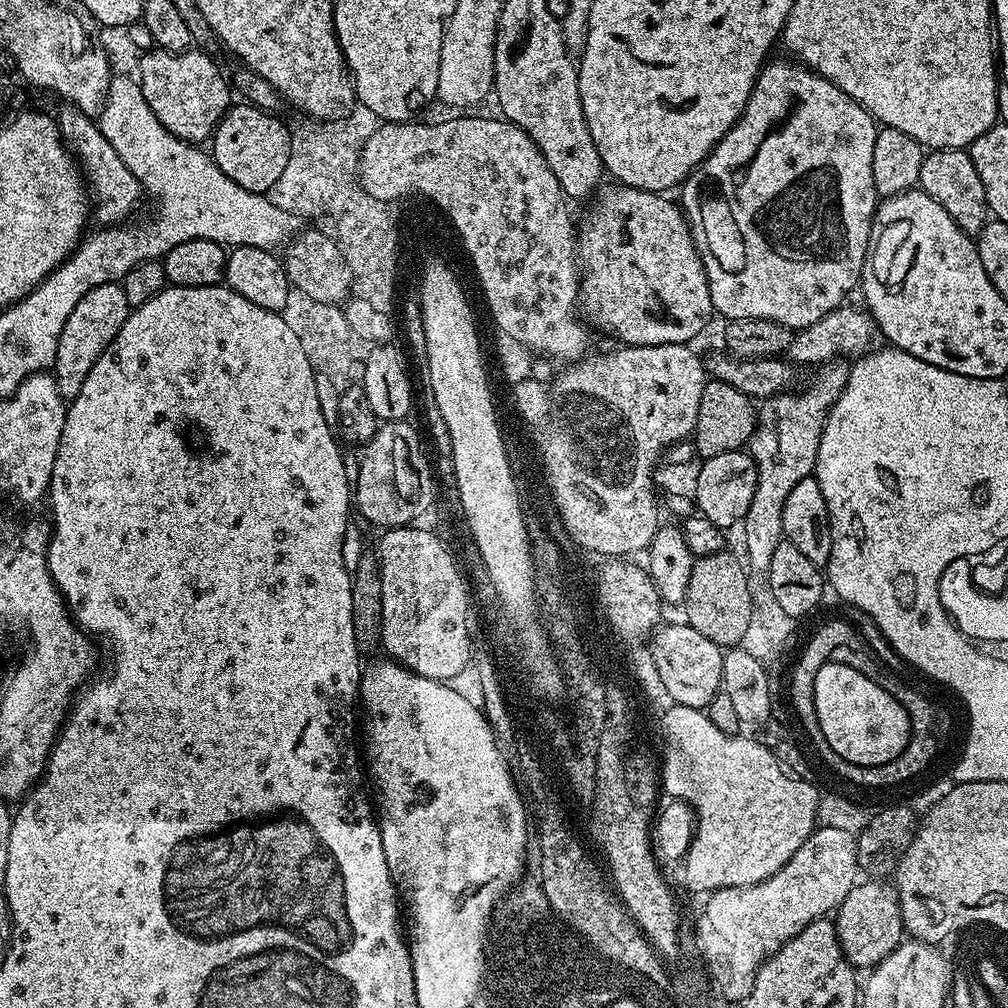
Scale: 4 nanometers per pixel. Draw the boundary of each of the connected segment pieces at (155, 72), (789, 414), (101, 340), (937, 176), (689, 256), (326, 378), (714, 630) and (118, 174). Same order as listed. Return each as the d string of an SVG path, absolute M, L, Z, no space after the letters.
M149 50L140 58L140 89L150 110L154 110L154 118L158 118L158 122L178 138L189 142L207 141L233 103L229 81L228 84L224 81L219 66L212 61L215 59L199 50Z
M833 359L815 369L816 377L805 392L789 390L769 397L759 405L756 414L756 429L746 448L758 470L758 482L750 510L742 523L746 532L746 564L753 573L767 573L774 550L784 540L782 530L782 506L790 490L802 482L802 478L816 471L820 435L828 411L838 402L848 381L849 365L843 359Z
M119 283L94 286L90 294L74 306L70 318L66 318L66 326L62 326L62 334L58 338L58 354L54 365L56 384L65 398L71 398L82 390L82 382L86 382L86 374L90 374L90 366L98 362L98 358L114 342L118 330L122 330L122 322L126 322L130 306L126 302L126 294Z
M938 148L929 151L922 162L918 188L930 198L934 198L934 202L938 202L938 206L942 206L942 210L946 210L950 218L954 218L956 225L967 236L979 236L981 230L988 225L990 213L986 190L982 187L982 178L978 178L978 166L974 166L967 150Z
M619 182L609 183L601 187L595 193L591 201L592 209L588 217L578 228L578 263L580 266L580 298L579 307L582 309L582 316L593 329L601 328L612 336L620 339L619 343L624 346L658 346L659 344L688 344L708 324L708 319L713 319L714 309L710 298L710 286L706 278L706 270L702 266L702 258L692 241L692 235L688 229L688 220L675 199L658 192L647 192L637 188L627 188Z
M289 287L286 306L281 312L281 316L290 330L297 335L298 342L301 343L302 350L306 353L306 358L310 360L312 369L315 371L317 388L324 385L333 388L337 402L342 404L343 387L347 387L348 384L345 371L341 370L345 359L344 351L350 349L355 341L343 309L339 305L317 302L297 288Z
M729 550L699 557L690 570L690 586L686 586L682 605L682 611L688 615L686 623L724 650L741 643L750 623L754 588L748 585L747 575L741 557Z
M68 101L59 106L56 121L60 135L73 152L82 173L84 173L85 183L93 198L93 219L95 221L97 219L98 224L102 226L116 226L127 221L133 215L131 212L139 202L140 196L142 200L140 183L134 174L127 169L114 146L111 146L110 142L107 141L99 125L89 113L78 110L73 103Z

